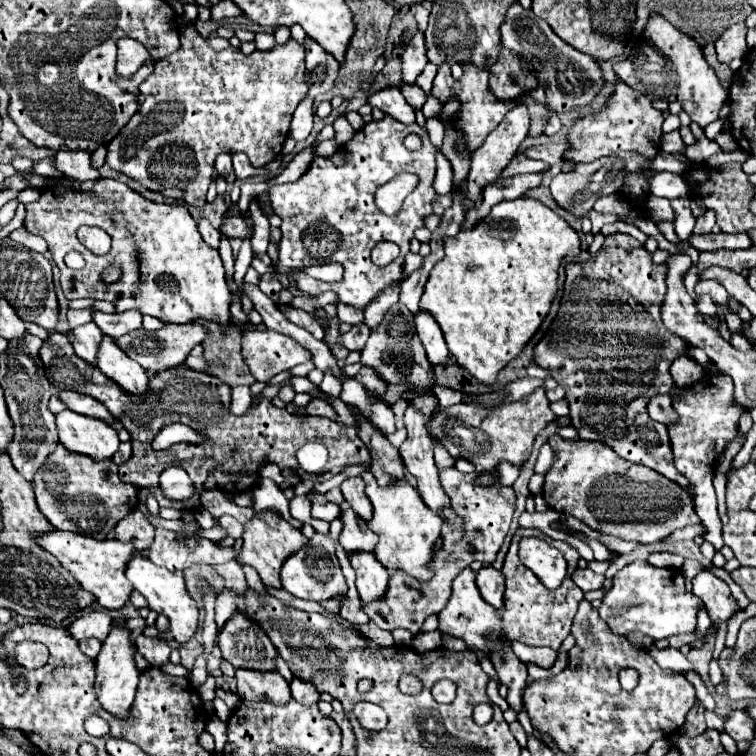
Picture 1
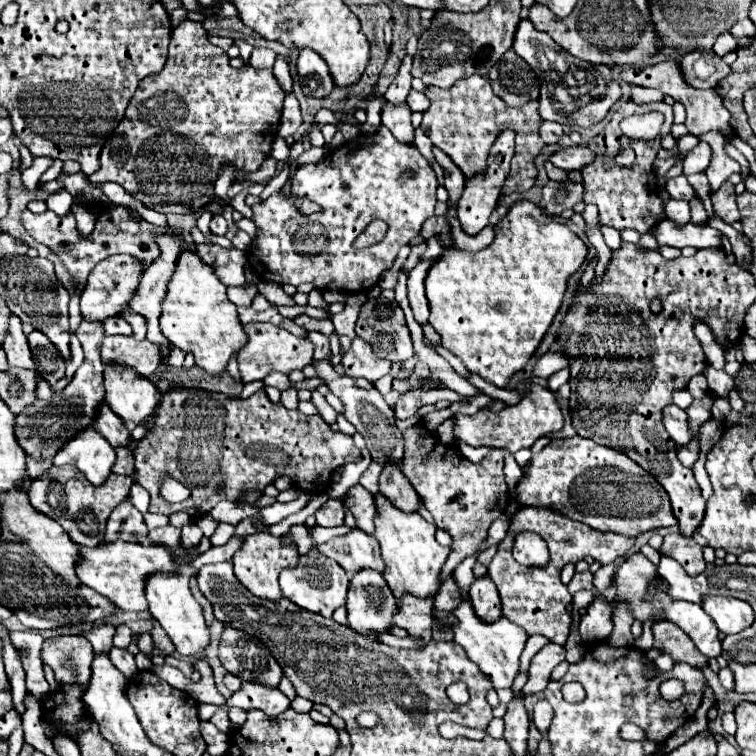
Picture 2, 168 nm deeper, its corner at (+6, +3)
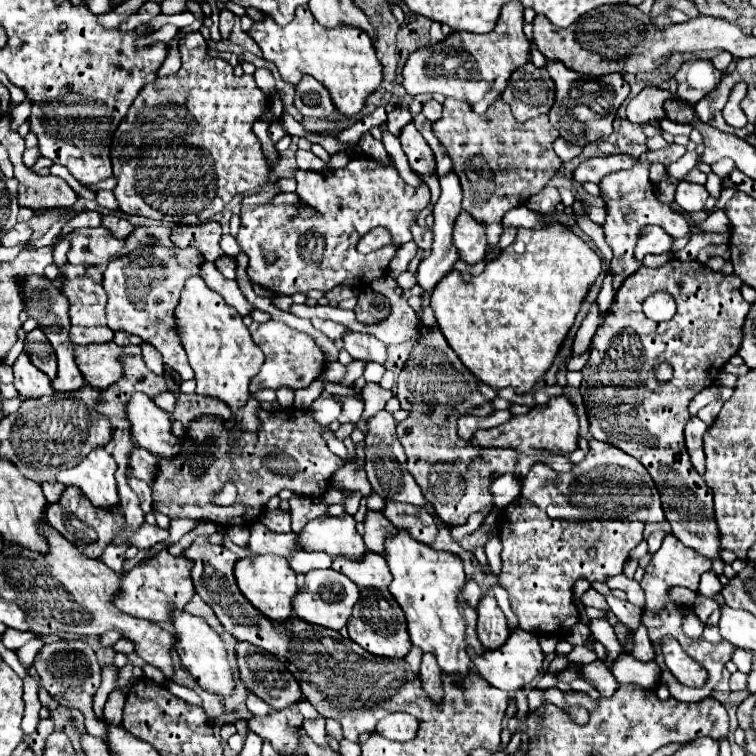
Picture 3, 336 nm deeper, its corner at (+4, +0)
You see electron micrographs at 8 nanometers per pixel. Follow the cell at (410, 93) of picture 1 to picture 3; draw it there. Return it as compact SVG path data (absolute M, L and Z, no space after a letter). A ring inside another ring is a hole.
M430 100L430 102L424 104L424 108L422 108L422 114L424 114L428 120L432 120L432 122L440 120L440 112L442 112L442 106L440 106L436 100Z

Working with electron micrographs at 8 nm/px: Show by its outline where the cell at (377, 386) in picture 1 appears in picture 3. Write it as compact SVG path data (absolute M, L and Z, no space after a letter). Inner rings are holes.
M348 332L342 338L342 346L350 352L352 358L362 358L368 362L378 362L378 364L384 364L386 360L386 346L370 334Z

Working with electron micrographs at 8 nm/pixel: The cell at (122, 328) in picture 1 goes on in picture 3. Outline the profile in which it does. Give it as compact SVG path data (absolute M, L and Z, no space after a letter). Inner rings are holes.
M115 332L113 341L116 342L118 346L140 345L143 342L139 336L126 332Z

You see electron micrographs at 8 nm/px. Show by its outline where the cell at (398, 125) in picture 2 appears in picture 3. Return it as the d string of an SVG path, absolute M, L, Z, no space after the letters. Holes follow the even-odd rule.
M410 122L402 134L400 134L400 144L404 154L408 156L410 168L418 174L434 174L436 172L436 162L434 162L434 152L432 148L426 144L426 140L422 138L422 134L414 128L414 124Z

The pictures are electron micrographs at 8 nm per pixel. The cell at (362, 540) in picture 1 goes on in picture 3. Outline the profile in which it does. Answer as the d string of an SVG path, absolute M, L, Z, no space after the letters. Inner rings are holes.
M368 552L362 562L352 562L348 558L334 558L332 570L348 576L358 588L388 588L392 582L390 568L386 564L386 558L380 554Z

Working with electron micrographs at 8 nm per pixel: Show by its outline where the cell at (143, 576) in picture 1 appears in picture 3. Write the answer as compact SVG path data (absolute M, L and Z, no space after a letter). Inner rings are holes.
M178 610L172 614L172 624L176 628L176 638L178 638L176 652L182 664L186 666L186 670L198 680L198 686L210 694L228 698L236 688L236 682L228 664L228 654L226 654L222 638L202 618L196 618L184 610Z

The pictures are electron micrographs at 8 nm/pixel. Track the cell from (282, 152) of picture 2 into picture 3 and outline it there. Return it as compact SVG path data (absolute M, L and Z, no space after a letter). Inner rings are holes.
M354 158L346 168L334 172L296 172L298 196L318 210L314 218L300 218L294 206L264 204L242 214L242 226L236 236L240 248L250 256L248 276L254 284L264 286L272 294L296 294L312 288L328 292L334 286L358 286L368 288L374 278L386 274L390 260L396 254L396 244L412 240L410 224L416 222L420 210L430 202L428 186L408 186L394 164L378 164L372 158ZM382 226L390 232L392 242L376 252L362 256L356 250L358 240L366 234L364 228ZM262 252L276 252L280 258L276 264L266 264Z

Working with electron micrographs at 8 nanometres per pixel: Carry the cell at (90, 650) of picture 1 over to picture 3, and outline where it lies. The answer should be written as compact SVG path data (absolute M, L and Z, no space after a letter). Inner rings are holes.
M58 640L52 644L46 644L34 660L34 668L42 680L44 690L60 704L66 708L76 708L84 714L86 718L86 730L92 736L104 738L104 724L94 718L92 712L92 696L96 694L100 686L100 666L96 662L94 650L82 642L82 640Z

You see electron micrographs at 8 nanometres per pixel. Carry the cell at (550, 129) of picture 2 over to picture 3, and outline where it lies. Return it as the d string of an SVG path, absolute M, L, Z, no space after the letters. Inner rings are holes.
M558 138L558 140L554 142L554 150L556 150L556 154L560 156L562 162L568 162L568 160L576 158L576 156L582 152L582 148L580 148L578 144L572 144L572 142L564 140L564 138Z

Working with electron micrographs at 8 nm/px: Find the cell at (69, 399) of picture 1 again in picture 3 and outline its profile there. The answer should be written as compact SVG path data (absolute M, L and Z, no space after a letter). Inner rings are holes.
M134 446L132 454L130 454L130 474L134 478L152 486L152 472L156 472L156 464L158 464L156 456L152 456L148 450L144 450L140 446Z

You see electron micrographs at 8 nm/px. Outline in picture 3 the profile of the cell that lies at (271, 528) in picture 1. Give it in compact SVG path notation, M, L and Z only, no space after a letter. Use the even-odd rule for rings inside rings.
M274 554L248 556L236 562L234 576L240 592L246 596L246 600L250 600L250 604L254 604L258 612L262 612L274 622L286 622L292 616L292 596L298 592L298 588L296 588L296 574L292 572L284 556Z

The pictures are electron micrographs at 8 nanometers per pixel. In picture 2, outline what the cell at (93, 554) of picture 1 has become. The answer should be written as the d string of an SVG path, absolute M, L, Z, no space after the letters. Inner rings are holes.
M114 541L114 543L102 543L94 549L86 549L84 545L78 545L78 565L76 575L80 581L100 595L108 597L116 607L124 611L146 611L148 603L144 597L144 579L156 571L178 571L176 561L170 557L170 553L164 547L156 545L142 545L142 543L126 543L126 541Z

